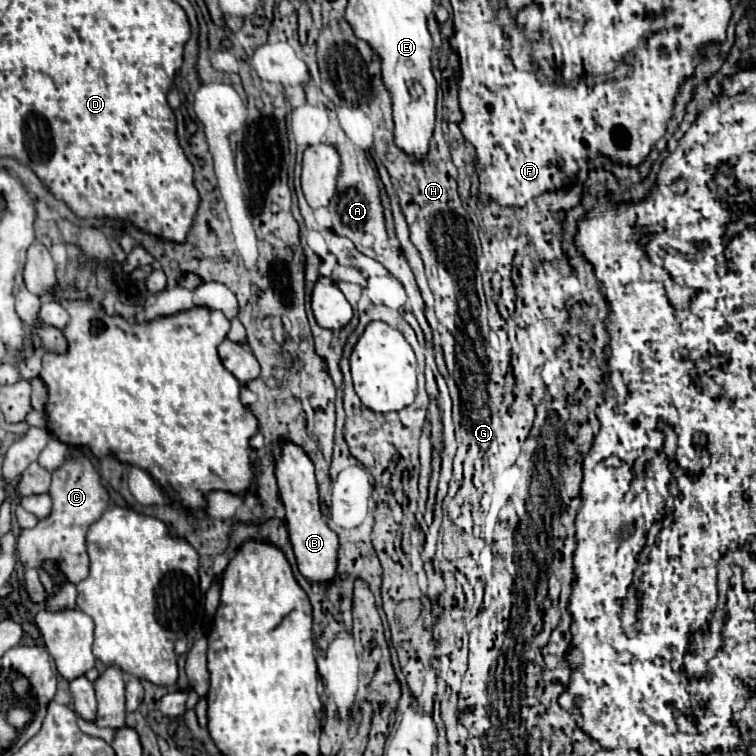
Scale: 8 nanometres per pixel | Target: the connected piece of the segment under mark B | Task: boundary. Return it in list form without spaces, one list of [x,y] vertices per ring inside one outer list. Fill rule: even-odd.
[[[282,441],[282,451],[280,451],[280,457],[276,459],[276,479],[278,479],[280,499],[286,507],[286,523],[288,523],[286,527],[288,527],[290,543],[292,543],[300,573],[310,583],[332,581],[336,575],[338,537],[322,521],[320,503],[318,503],[318,487],[316,487],[316,477],[314,477],[314,463],[300,445],[292,441]]]

